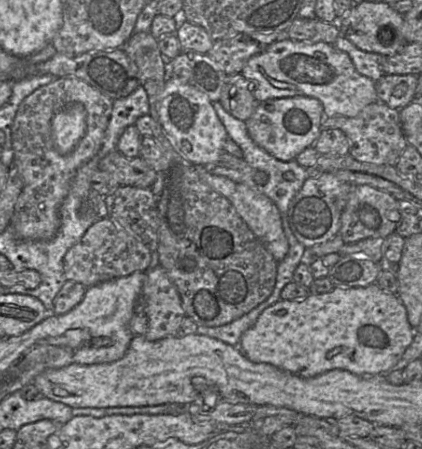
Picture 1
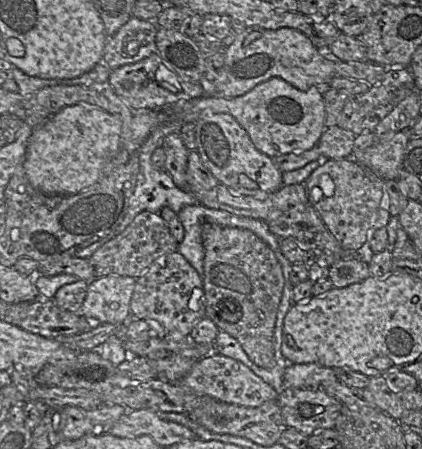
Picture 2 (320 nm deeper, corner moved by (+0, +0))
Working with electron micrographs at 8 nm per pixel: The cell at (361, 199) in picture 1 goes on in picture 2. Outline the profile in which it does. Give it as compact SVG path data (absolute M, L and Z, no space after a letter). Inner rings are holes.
M346 158L323 161L306 179L304 185L308 198L313 187L321 189L323 196L312 207L338 243L345 250L358 250L367 247L371 232L386 227L391 217L384 182L385 179L353 158Z

